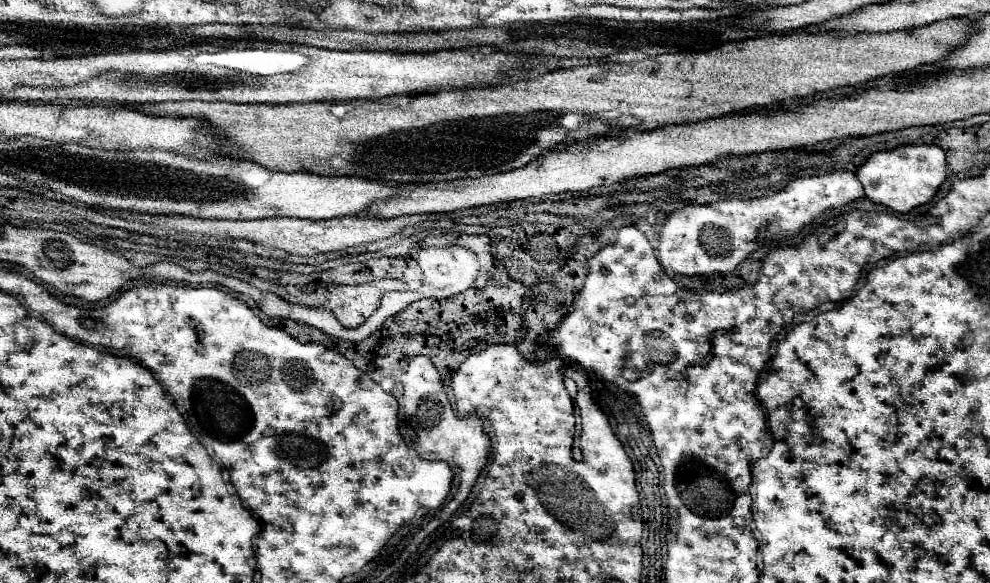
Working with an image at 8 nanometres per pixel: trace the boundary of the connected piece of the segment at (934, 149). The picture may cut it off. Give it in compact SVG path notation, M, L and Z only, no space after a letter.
M899 146L889 152L875 152L857 172L859 182L865 188L865 196L891 208L895 212L907 214L909 210L933 200L937 190L947 178L945 152L939 146Z

